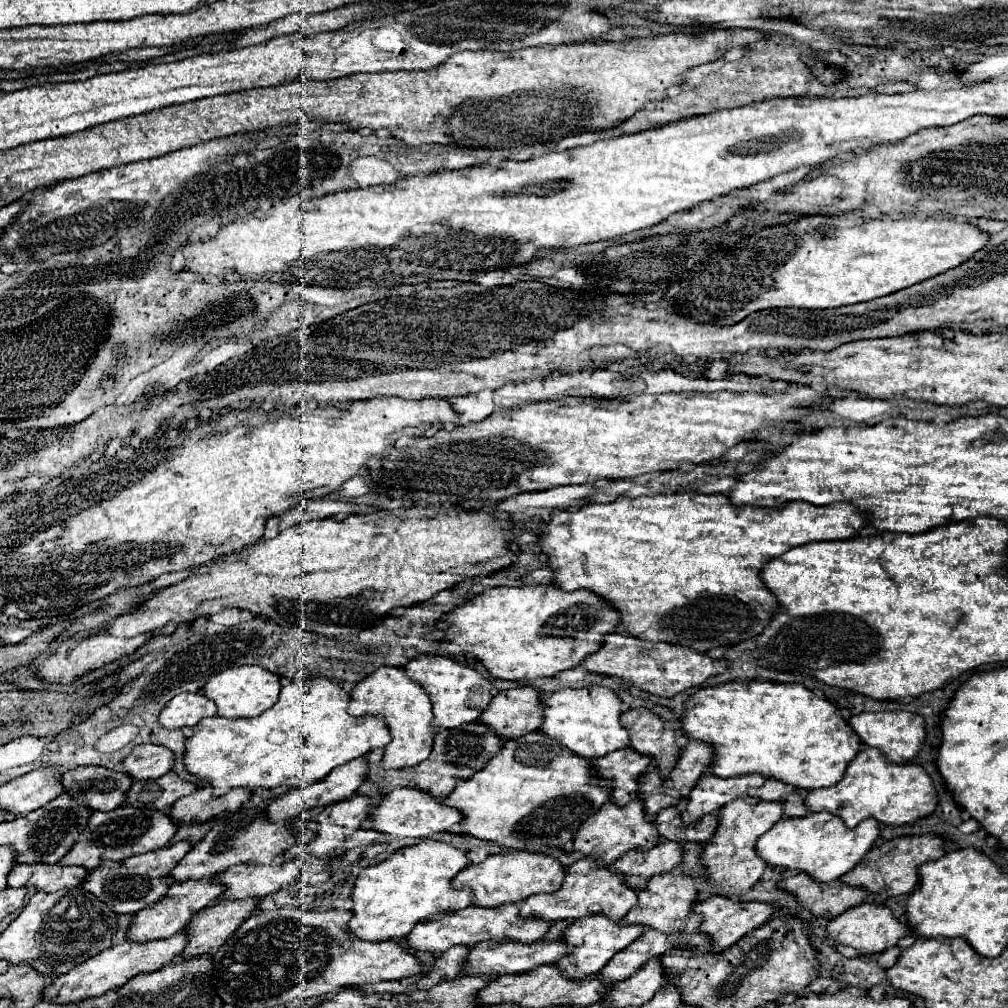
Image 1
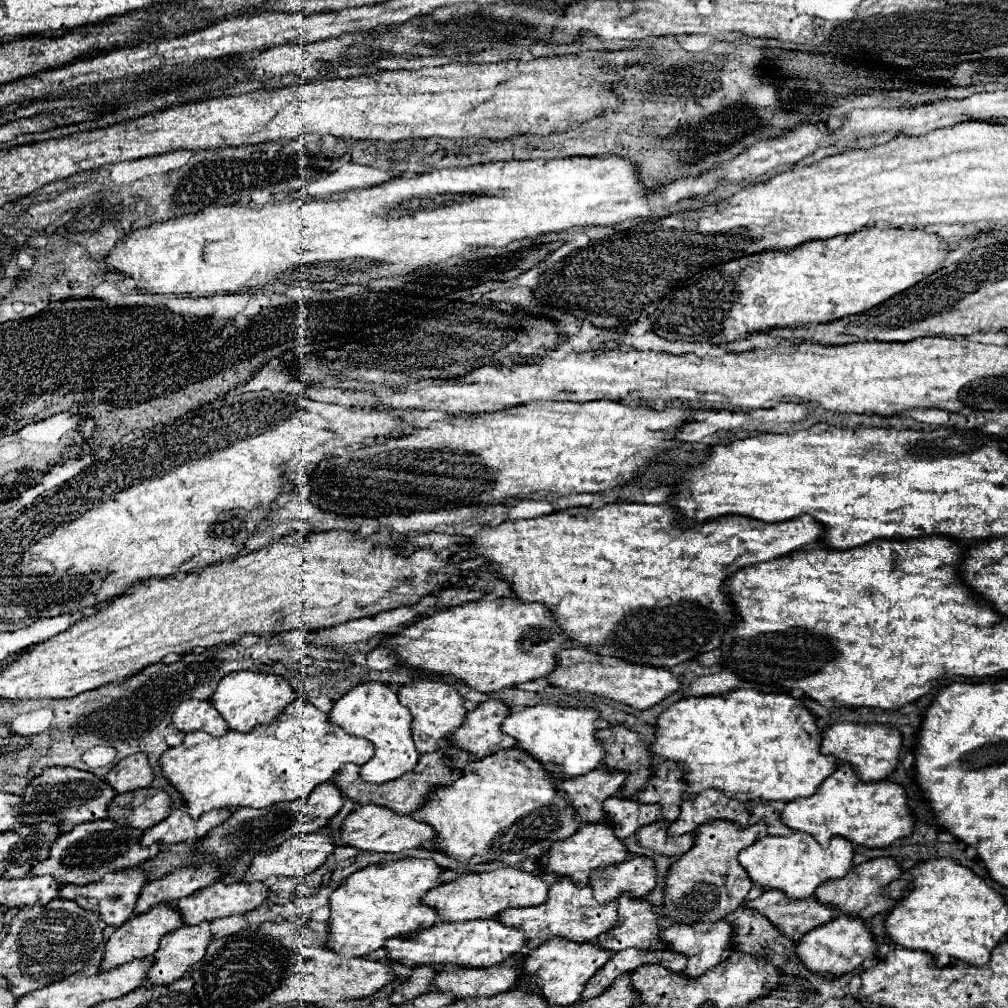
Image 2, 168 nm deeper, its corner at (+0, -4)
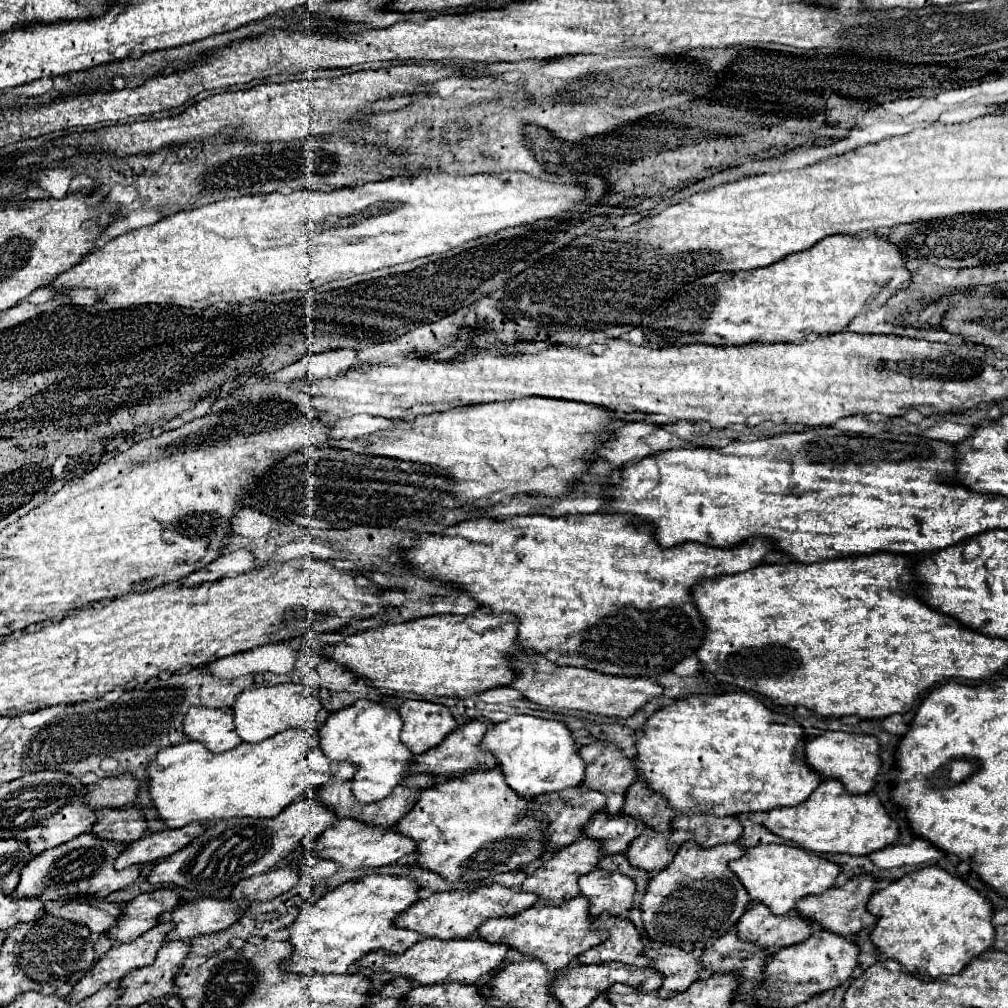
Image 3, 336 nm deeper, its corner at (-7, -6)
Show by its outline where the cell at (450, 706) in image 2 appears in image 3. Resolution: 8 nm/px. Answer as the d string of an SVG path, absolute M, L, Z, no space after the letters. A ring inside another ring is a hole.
M406 699L400 707L404 719L402 741L414 755L428 751L442 743L442 739L456 729L456 719L446 705L432 701Z

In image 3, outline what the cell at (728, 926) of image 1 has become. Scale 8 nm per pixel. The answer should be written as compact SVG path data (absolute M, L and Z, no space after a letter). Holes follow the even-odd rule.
M666 945L662 949L648 949L646 955L652 959L652 967L664 973L664 983L658 989L660 997L670 997L688 989L694 981L704 975L704 967L700 963L700 953L684 951L676 945Z

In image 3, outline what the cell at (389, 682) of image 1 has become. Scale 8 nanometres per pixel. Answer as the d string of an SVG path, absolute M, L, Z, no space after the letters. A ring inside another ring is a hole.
M358 699L354 705L348 705L336 713L330 713L326 723L322 725L320 749L324 751L324 755L334 761L352 761L360 767L352 779L352 783L354 783L352 789L354 789L354 795L358 797L360 803L372 803L372 801L380 801L382 797L388 797L390 791L396 785L400 785L400 781L410 773L410 769L414 765L414 753L402 743L400 731L402 731L400 713L394 707L388 707L378 701L370 701L370 699Z

